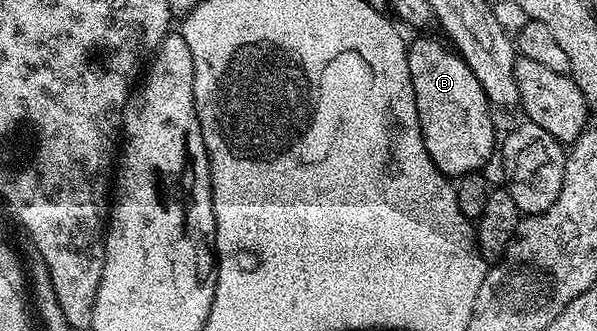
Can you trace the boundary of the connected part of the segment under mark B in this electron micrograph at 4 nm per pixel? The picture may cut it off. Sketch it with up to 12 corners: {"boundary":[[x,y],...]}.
{"boundary":[[447,41],[407,43],[418,124],[449,179],[498,146],[478,76]]}

